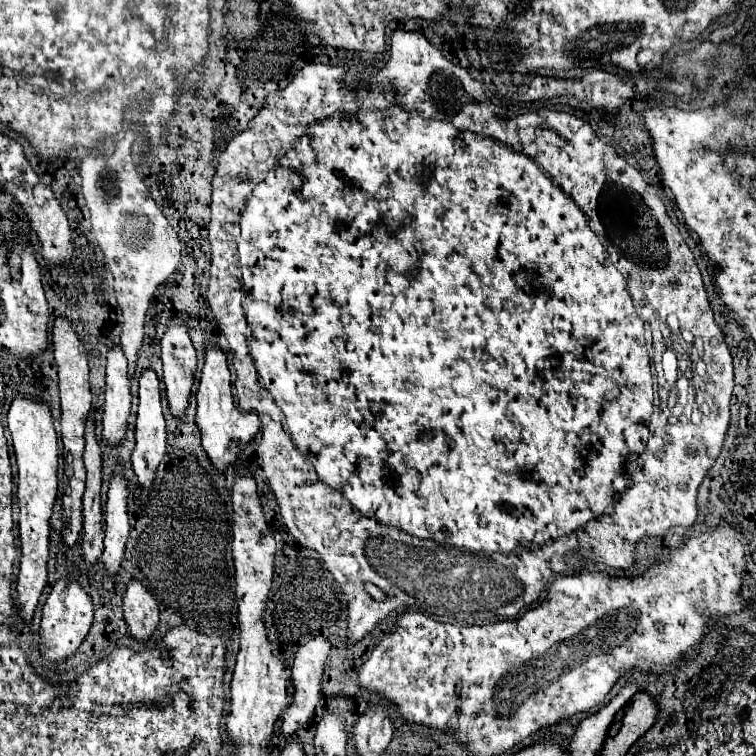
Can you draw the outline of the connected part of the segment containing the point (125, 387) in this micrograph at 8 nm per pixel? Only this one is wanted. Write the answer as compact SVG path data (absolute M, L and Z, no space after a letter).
M113 344L107 354L107 388L103 404L103 440L109 446L117 446L125 438L129 406L131 380L127 374L127 358L121 346Z

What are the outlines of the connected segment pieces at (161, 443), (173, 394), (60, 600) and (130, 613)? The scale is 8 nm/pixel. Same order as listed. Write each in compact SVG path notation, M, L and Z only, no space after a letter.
M147 368L139 376L139 412L137 412L137 424L135 424L135 450L131 456L133 470L137 474L139 486L143 488L143 496L151 488L155 470L159 462L165 456L165 418L161 410L161 388L159 388L159 378L153 368Z
M173 316L167 322L167 330L161 338L163 382L165 382L167 402L171 414L177 418L185 414L197 366L197 354L191 344L189 330L191 328L181 316Z
M69 572L67 576L59 578L53 586L51 594L45 600L43 614L41 614L41 654L47 660L63 660L67 656L73 656L79 648L79 644L85 640L89 628L93 624L93 604L87 590L79 584L77 576Z
M131 580L123 594L123 616L129 626L129 634L137 640L147 640L157 628L159 608L155 598L139 580Z

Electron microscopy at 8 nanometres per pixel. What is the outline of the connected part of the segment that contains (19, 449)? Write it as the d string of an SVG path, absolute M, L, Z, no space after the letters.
M17 396L9 408L9 432L13 438L13 450L19 468L19 536L21 536L21 562L19 562L19 576L17 576L17 602L21 604L21 616L25 622L31 622L33 610L37 600L47 582L47 556L49 556L49 530L51 530L51 514L57 500L57 436L53 426L51 408L47 402L29 396Z

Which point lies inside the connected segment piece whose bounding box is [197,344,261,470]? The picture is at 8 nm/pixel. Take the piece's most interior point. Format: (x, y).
(225, 429)

